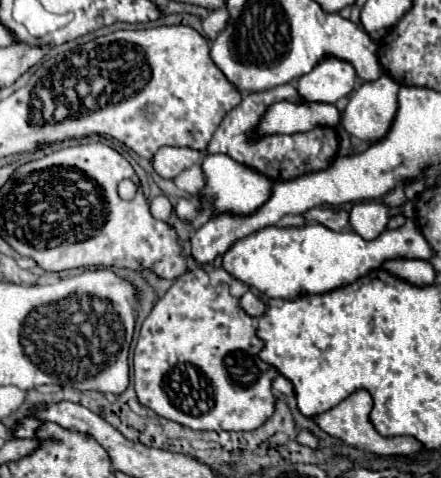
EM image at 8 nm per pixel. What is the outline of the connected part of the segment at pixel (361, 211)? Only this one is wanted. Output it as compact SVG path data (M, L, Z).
M356 203L350 211L350 227L362 239L372 241L386 229L386 221L390 219L390 215L396 215L396 213L412 217L414 205L406 203L402 205L402 209L394 209L394 207L390 209L384 203Z

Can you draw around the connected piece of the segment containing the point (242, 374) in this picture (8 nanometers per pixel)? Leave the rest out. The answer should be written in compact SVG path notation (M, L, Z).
M194 269L190 273L184 273L182 277L178 277L172 287L166 291L166 295L162 299L158 299L158 303L154 305L154 309L150 311L150 315L144 319L142 329L140 329L140 337L136 343L136 351L134 351L134 387L136 387L136 395L140 399L142 405L150 407L152 411L156 411L160 417L172 419L180 425L192 427L192 429L202 429L202 431L252 431L258 429L260 425L264 425L266 419L270 419L274 415L274 407L276 407L276 397L272 393L272 381L278 377L276 367L268 365L266 361L260 359L260 351L262 351L264 343L258 339L256 335L256 327L254 327L254 319L250 315L246 315L240 305L238 299L234 295L230 295L230 289L226 283L218 283L212 285L210 277L204 269Z

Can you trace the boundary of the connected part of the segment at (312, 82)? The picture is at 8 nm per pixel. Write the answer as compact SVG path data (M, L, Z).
M324 57L310 73L302 75L298 79L298 93L302 99L308 99L308 101L318 101L318 103L336 103L340 97L346 97L356 85L356 69L348 63L348 61L342 61L338 57Z

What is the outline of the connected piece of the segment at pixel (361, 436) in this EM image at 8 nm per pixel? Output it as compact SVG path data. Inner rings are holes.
M356 391L350 397L346 397L342 403L338 403L336 407L332 407L332 409L320 413L320 415L314 415L312 419L328 435L340 437L346 443L350 443L350 445L354 445L362 451L370 451L370 453L376 453L376 455L406 455L406 453L408 455L420 455L420 453L424 453L424 445L418 443L414 437L382 437L372 427L372 423L368 419L370 411L372 411L372 397L366 391ZM406 447L408 447L408 451L406 451Z

